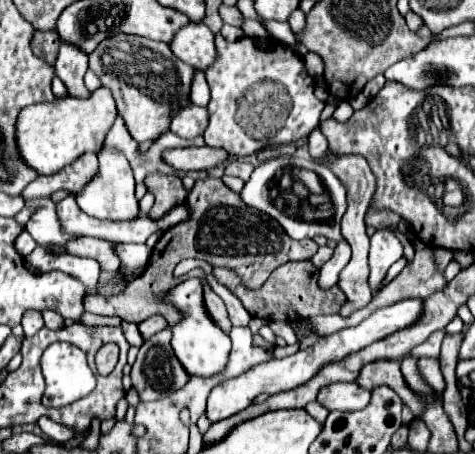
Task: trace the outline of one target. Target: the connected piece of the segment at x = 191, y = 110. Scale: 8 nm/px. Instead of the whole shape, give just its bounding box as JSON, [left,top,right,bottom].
[170,106,208,138]

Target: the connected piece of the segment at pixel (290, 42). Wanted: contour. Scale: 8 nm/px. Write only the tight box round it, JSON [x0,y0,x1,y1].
[264,20,296,50]

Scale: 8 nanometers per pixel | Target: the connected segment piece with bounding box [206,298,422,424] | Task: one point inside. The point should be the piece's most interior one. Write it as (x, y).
(232, 396)

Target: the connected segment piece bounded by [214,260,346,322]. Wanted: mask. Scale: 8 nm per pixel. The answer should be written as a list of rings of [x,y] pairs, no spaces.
[[[310,260],[282,264],[270,274],[266,284],[254,292],[248,292],[248,288],[242,286],[241,279],[229,268],[215,267],[214,278],[218,278],[220,284],[226,285],[240,298],[242,306],[252,318],[262,318],[262,320],[292,320],[294,322],[294,320],[310,320],[314,316],[338,314],[346,302],[346,296],[338,286],[329,290],[322,290],[318,286],[318,268]]]

